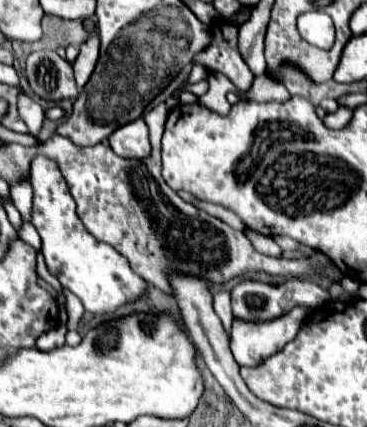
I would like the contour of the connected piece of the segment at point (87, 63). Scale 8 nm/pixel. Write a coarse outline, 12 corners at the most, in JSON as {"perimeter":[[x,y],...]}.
{"perimeter":[[90,34],[74,62],[76,84],[82,90],[96,60],[100,38]]}

